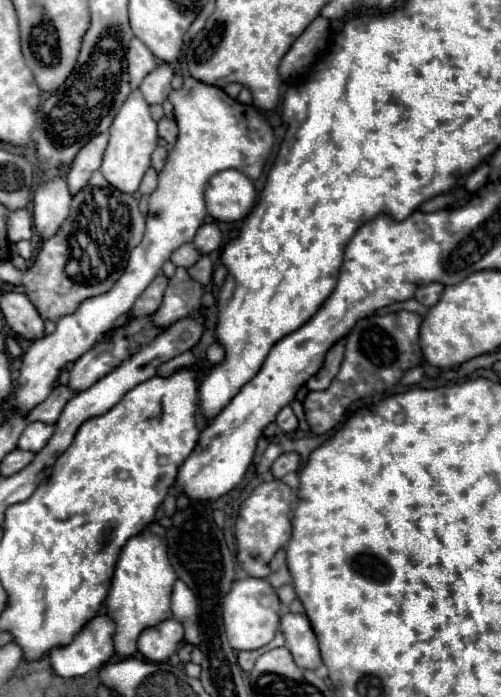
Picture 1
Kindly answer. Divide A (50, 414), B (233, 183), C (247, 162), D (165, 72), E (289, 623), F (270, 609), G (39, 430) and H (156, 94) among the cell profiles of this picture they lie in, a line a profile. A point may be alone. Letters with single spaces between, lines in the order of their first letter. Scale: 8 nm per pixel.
A
B
C
D H
E
F
G

